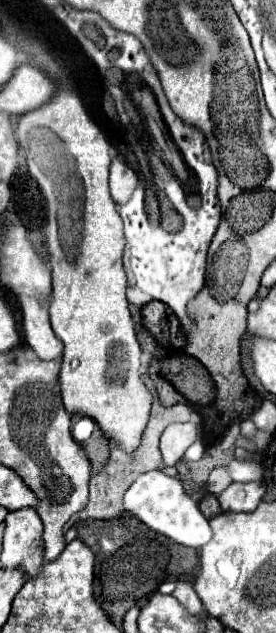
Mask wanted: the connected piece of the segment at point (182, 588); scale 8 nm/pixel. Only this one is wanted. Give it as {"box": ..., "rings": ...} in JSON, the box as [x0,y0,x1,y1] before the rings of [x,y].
{"box":[172,580,202,614],"rings":[[[182,580],[176,582],[176,590],[172,592],[172,596],[178,598],[190,610],[190,614],[200,614],[202,612],[202,602],[196,596],[196,592],[194,592],[190,582],[182,582]]]}

